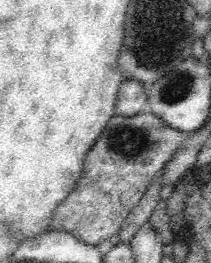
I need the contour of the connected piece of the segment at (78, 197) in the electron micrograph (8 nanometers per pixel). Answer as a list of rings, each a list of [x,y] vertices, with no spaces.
[[[142,113],[134,116],[116,114],[102,131],[96,144],[90,149],[84,159],[84,167],[76,187],[66,196],[54,213],[50,229],[69,231],[78,236],[83,242],[96,245],[113,235],[124,226],[127,216],[138,205],[146,188],[151,184],[154,176],[173,158],[174,153],[182,145],[185,134],[168,127],[162,120],[152,113]]]

